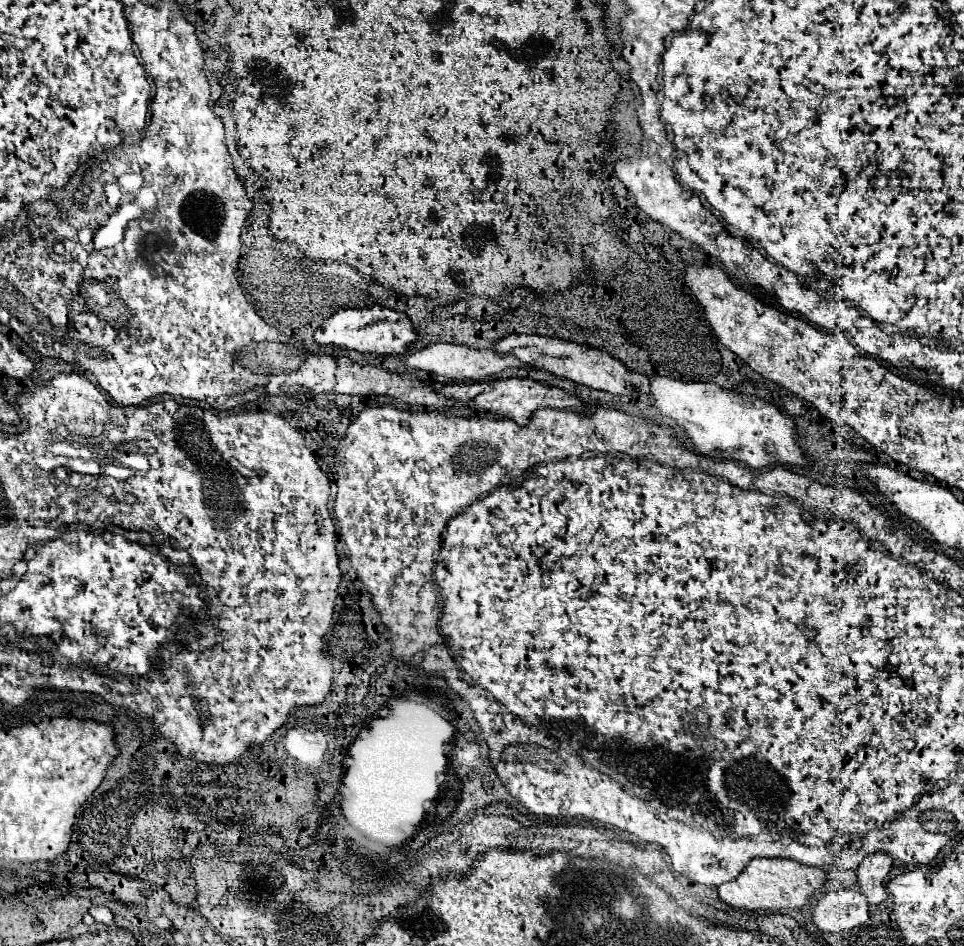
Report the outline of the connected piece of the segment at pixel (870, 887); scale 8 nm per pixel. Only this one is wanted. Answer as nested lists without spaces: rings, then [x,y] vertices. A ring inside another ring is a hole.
[[[874,853],[864,857],[864,861],[856,867],[856,877],[862,893],[866,895],[868,903],[878,905],[886,901],[886,891],[884,891],[884,881],[890,873],[892,867],[892,857],[886,853]]]

